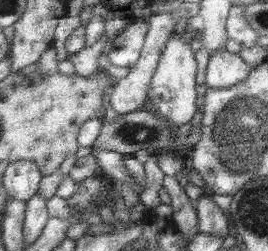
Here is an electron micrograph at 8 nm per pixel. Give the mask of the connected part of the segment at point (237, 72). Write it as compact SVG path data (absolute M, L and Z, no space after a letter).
M222 47L209 55L206 71L207 88L227 89L248 78L252 65L239 54L231 53Z

